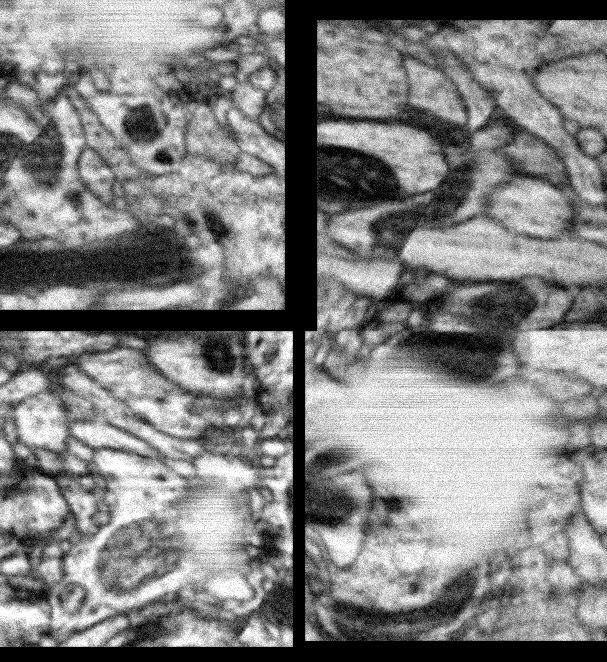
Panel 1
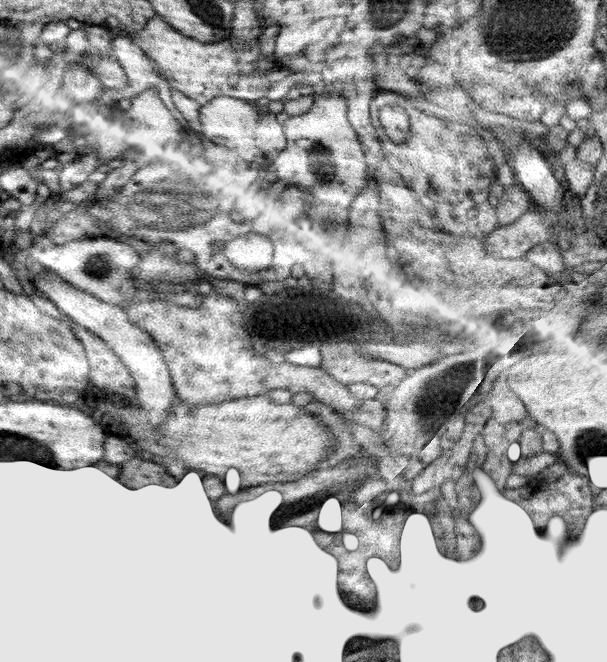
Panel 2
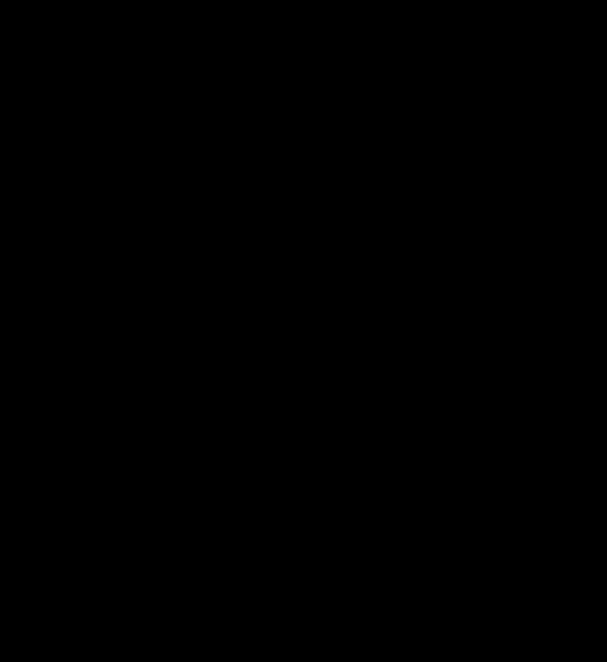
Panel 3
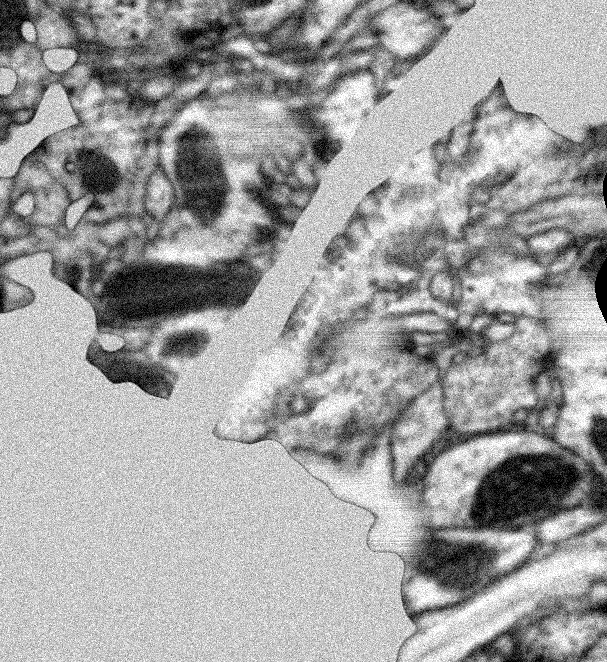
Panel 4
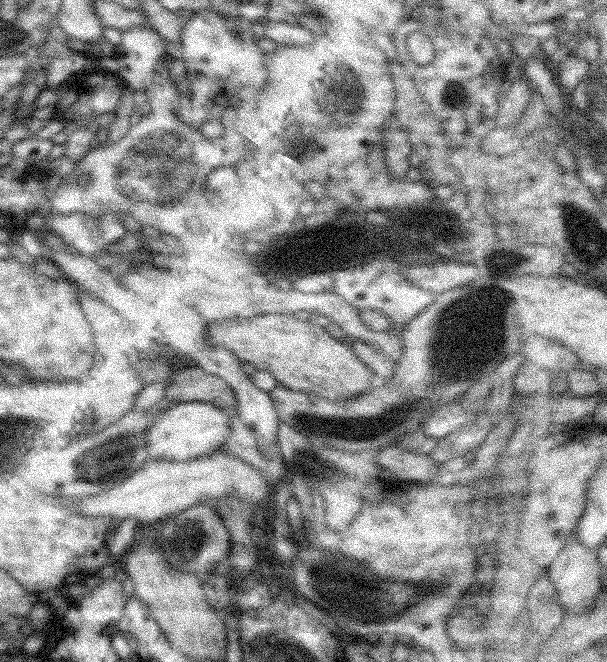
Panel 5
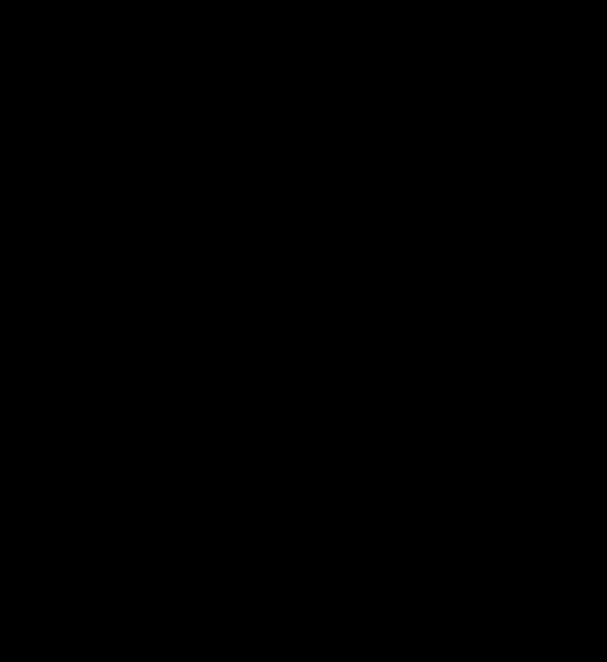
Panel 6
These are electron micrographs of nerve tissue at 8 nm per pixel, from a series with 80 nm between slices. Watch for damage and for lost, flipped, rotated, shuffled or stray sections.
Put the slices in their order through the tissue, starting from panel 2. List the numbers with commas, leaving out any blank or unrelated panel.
2, 5, 1, 4

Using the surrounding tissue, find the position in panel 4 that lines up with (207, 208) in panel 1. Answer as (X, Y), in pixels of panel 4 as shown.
(76, 263)

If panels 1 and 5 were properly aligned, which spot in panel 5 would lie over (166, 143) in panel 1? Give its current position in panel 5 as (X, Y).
(472, 118)

